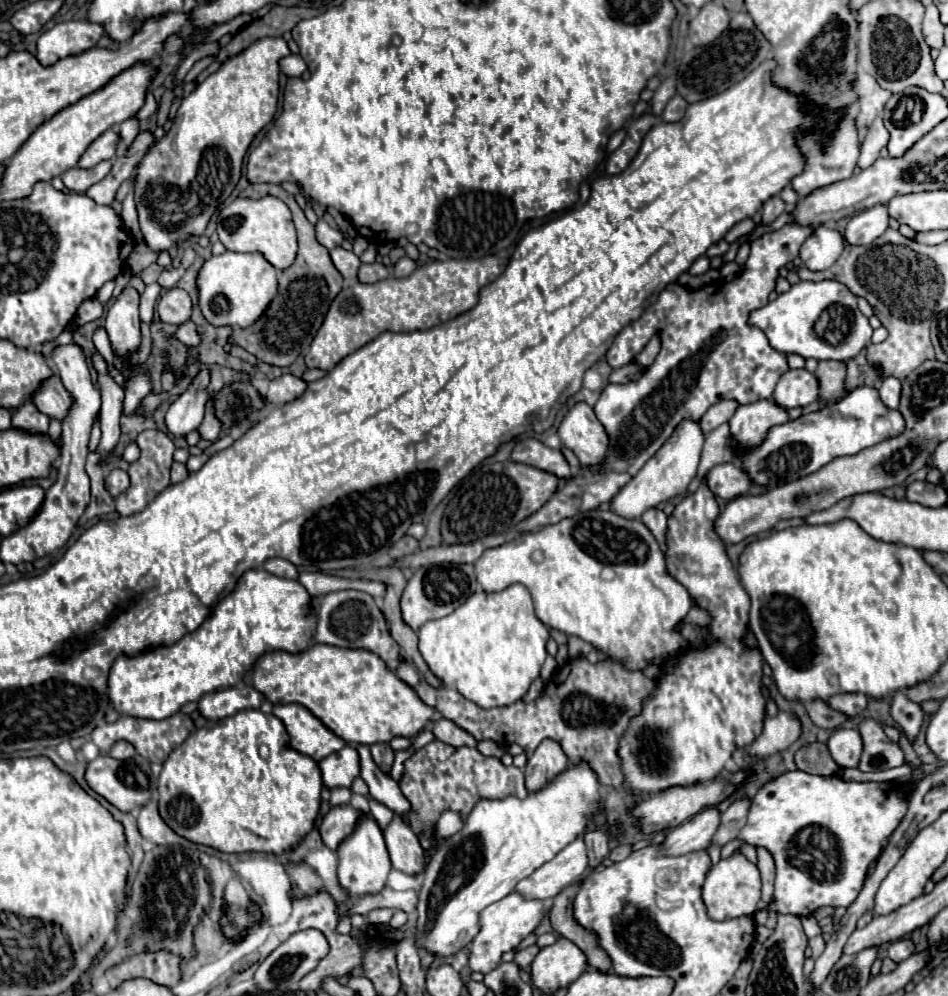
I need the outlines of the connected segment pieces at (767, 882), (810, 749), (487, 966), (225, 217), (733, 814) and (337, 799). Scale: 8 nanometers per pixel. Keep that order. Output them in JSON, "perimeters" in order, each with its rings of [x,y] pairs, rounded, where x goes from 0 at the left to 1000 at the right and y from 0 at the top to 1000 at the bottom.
{"perimeters":[[[[799,852],[799,870],[803,874],[803,885],[805,885],[805,905],[809,907],[809,911],[815,907],[815,883],[818,883],[818,868],[815,868],[815,860],[811,858],[811,854],[807,852]]],[[[853,746],[847,748],[839,756],[839,768],[841,772],[855,776],[855,778],[866,778],[866,780],[877,780],[885,776],[883,766],[877,762],[874,752],[870,746]]],[[[539,897],[539,899],[531,901],[528,905],[512,911],[505,919],[507,935],[499,943],[497,953],[495,953],[497,975],[505,975],[505,977],[514,979],[520,973],[524,973],[531,965],[531,957],[541,955],[556,939],[560,939],[569,931],[573,919],[575,919],[575,905],[569,905],[569,903],[556,905],[547,897]]],[[[292,198],[267,200],[248,200],[244,206],[233,210],[229,218],[229,236],[239,252],[250,254],[275,254],[290,270],[303,270],[313,258],[313,240],[311,228],[307,224],[305,208]]],[[[782,802],[782,804],[775,804],[769,808],[769,812],[761,818],[761,826],[758,826],[758,832],[754,836],[754,840],[750,842],[750,848],[756,848],[756,850],[763,850],[767,848],[769,844],[777,842],[782,830],[786,828],[788,824],[788,814],[790,814],[790,804],[788,802]]],[[[351,792],[349,794],[349,802],[347,802],[347,806],[349,808],[366,808],[368,806],[368,802],[370,802],[370,792]]]]}

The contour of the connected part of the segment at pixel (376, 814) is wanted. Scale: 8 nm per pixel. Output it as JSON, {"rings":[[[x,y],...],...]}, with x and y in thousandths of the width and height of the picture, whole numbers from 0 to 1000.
{"rings":[[[389,800],[389,810],[391,810],[391,820],[400,826],[402,832],[406,832],[410,828],[410,824],[415,822],[417,816],[412,812],[408,812],[406,808],[402,808],[400,804],[396,804],[393,800]]]}

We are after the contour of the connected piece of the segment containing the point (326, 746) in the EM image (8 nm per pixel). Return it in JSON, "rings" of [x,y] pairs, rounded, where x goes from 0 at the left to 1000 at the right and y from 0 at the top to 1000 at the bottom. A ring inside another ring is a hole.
{"rings":[[[290,708],[288,718],[299,724],[305,736],[305,750],[328,760],[332,766],[364,750],[364,744],[360,740],[349,736],[318,708]]]}

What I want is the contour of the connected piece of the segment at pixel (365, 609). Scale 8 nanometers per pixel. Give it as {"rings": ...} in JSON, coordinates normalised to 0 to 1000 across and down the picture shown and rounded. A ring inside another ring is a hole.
{"rings":[[[366,591],[366,593],[353,593],[343,597],[341,601],[330,601],[334,607],[336,615],[336,626],[334,626],[334,638],[332,646],[343,646],[351,650],[370,650],[370,652],[387,652],[396,658],[400,658],[412,674],[421,670],[423,664],[423,654],[421,648],[412,642],[408,626],[400,609],[396,607],[396,601],[383,593]]]}

